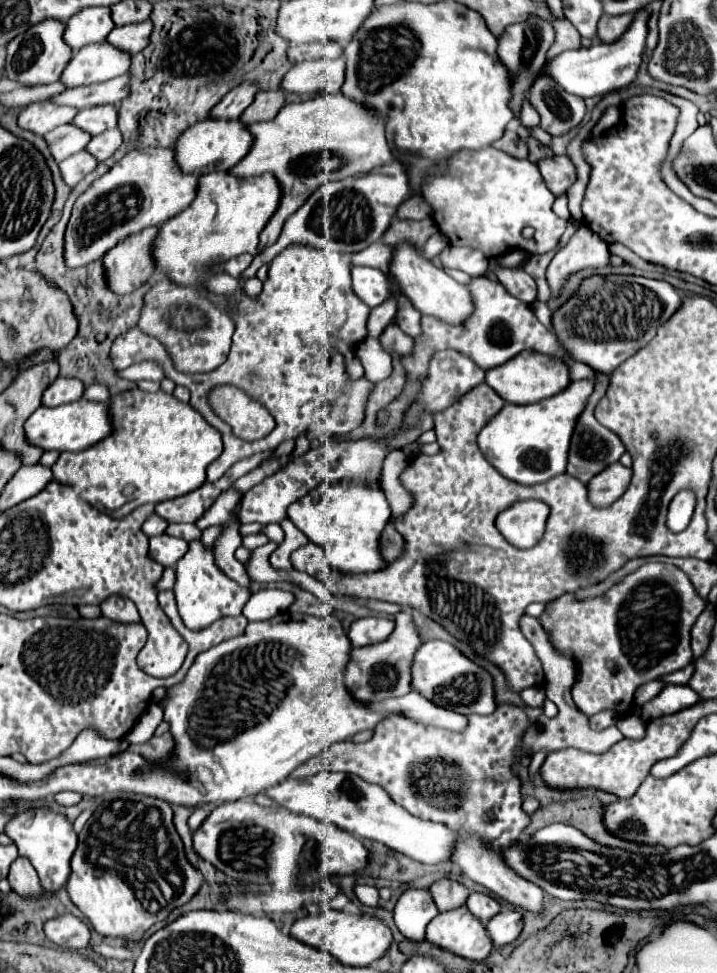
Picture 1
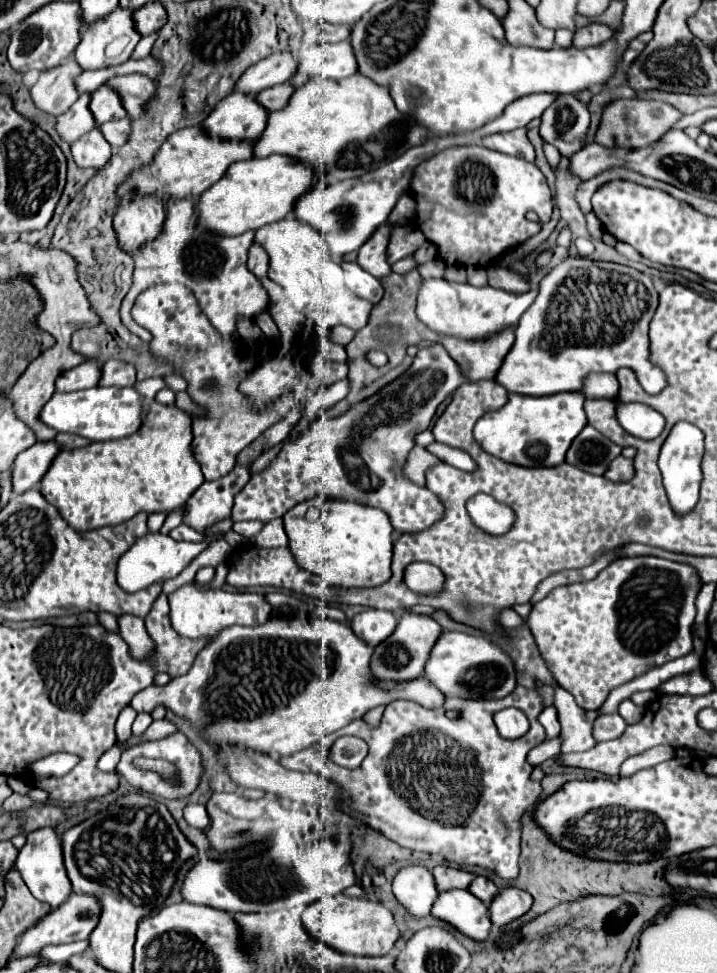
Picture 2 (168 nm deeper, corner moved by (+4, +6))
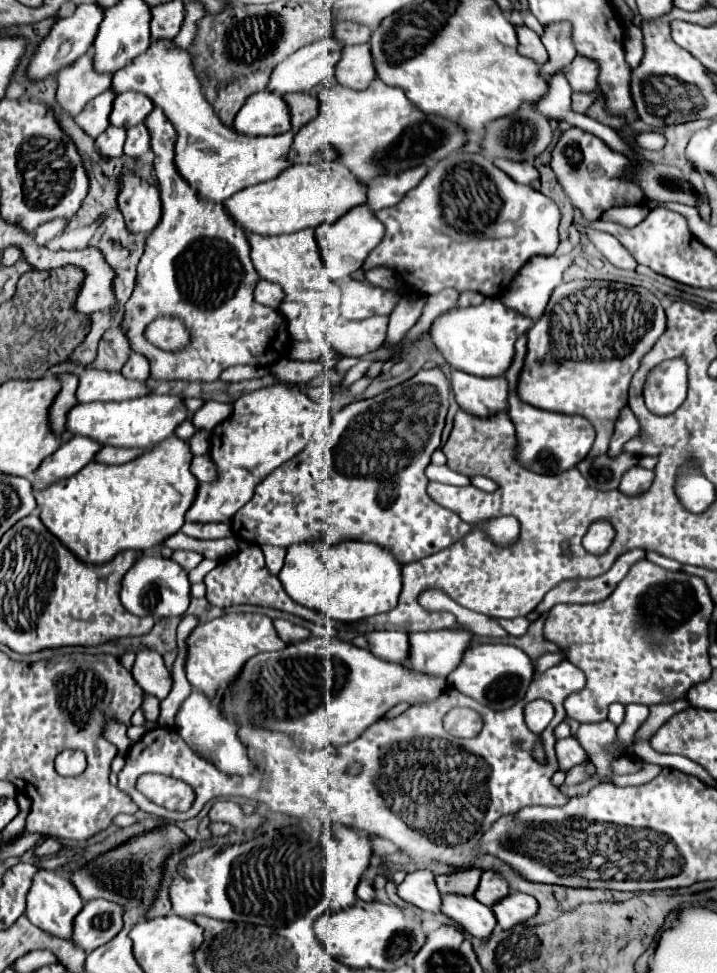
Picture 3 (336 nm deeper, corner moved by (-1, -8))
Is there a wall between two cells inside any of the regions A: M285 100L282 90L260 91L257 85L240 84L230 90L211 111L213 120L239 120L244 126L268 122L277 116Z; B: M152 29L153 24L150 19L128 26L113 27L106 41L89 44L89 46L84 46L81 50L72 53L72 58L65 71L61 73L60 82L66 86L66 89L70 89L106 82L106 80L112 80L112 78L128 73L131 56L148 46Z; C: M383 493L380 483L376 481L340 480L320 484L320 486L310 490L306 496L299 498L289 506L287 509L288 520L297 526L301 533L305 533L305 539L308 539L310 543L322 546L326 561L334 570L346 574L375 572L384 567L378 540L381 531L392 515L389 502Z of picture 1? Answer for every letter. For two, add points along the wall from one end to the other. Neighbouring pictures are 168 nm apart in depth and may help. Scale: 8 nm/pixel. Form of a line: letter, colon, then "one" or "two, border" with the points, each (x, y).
A: two, border (259, 90), (240, 113), (238, 119)
B: two, border (105, 41), (125, 51), (130, 56)
C: one

